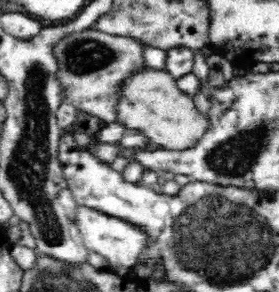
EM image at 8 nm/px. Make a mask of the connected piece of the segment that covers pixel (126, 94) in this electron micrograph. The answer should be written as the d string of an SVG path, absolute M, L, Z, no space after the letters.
M142 67L130 73L117 88L116 122L128 130L140 132L144 138L166 150L194 148L206 132L207 116L198 112L191 98L176 86L176 78L162 69Z

